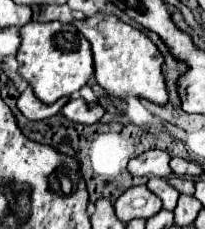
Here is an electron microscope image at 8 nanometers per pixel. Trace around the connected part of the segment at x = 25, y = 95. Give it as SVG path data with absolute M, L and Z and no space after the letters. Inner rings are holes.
M27 87L27 89L21 93L21 97L19 97L19 101L17 101L17 107L19 107L19 111L21 111L27 119L39 121L39 119L47 119L47 117L57 115L67 101L69 101L69 97L61 97L57 103L45 105L43 101L39 101L39 99L35 97L33 89Z

